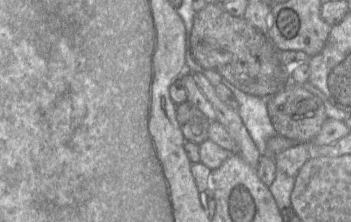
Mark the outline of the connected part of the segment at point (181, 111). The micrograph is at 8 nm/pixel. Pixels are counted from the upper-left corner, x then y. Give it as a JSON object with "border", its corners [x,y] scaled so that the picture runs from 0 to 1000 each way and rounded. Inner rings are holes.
{"border":[[[530,450],[501,482],[501,527],[533,635],[573,649],[593,626],[595,541],[553,468]]]}

